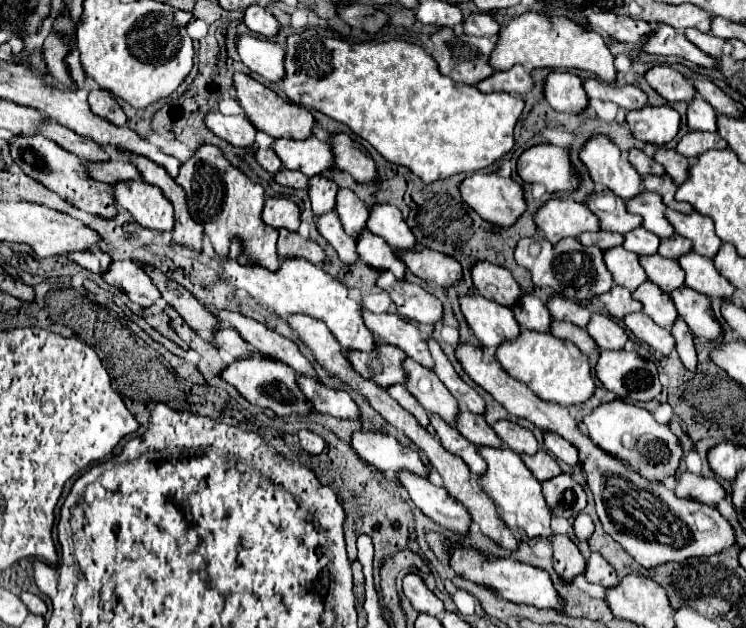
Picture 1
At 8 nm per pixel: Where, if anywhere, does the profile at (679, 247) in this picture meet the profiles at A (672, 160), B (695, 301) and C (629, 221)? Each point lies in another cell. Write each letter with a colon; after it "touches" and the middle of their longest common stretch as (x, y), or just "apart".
A: apart
B: apart
C: apart

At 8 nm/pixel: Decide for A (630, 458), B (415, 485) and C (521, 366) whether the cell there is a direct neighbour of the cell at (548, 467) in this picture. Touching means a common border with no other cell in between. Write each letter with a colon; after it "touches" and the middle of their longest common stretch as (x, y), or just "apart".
A: apart
B: apart
C: apart

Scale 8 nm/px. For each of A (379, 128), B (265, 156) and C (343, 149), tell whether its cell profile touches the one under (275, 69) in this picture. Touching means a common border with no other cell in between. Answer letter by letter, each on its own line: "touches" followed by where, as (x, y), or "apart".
A: touches (283, 65)
B: apart
C: apart

